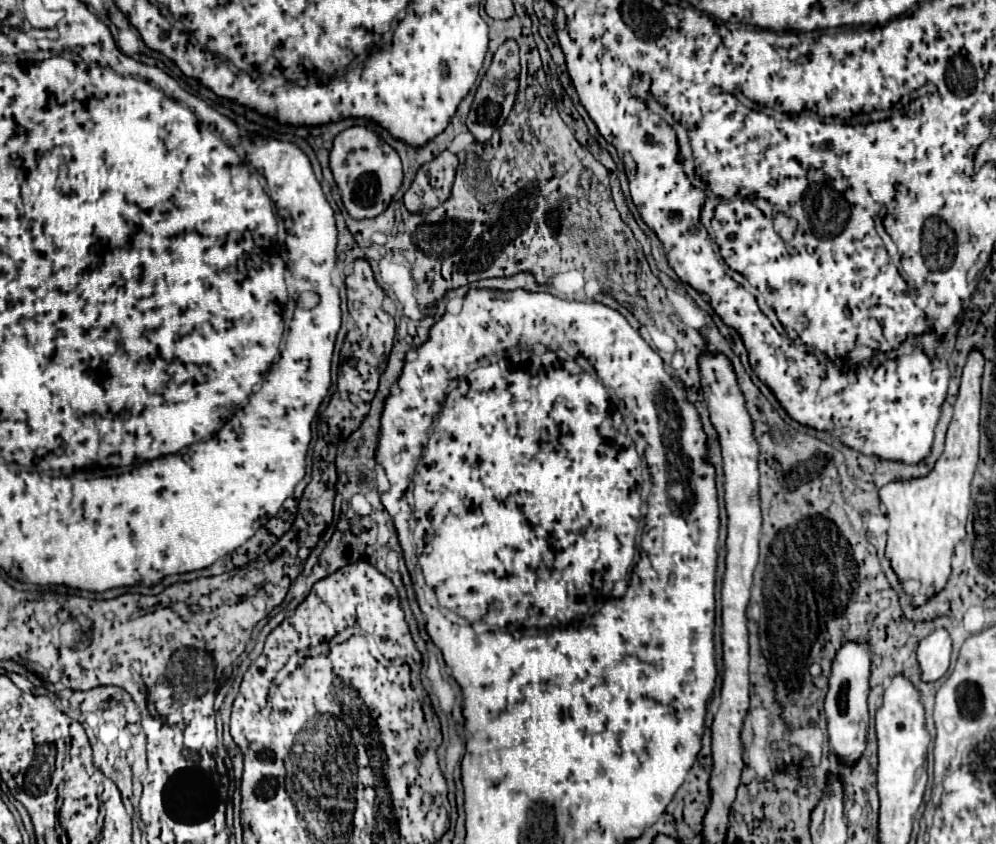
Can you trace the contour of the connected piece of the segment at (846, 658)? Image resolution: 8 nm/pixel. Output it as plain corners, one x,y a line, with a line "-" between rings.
843,642
843,646
835,652
829,676
829,690
825,696
825,714
829,728
829,744
831,750
843,758
847,764
855,762
855,756
867,746
867,728
869,728
869,676
871,676
871,642

